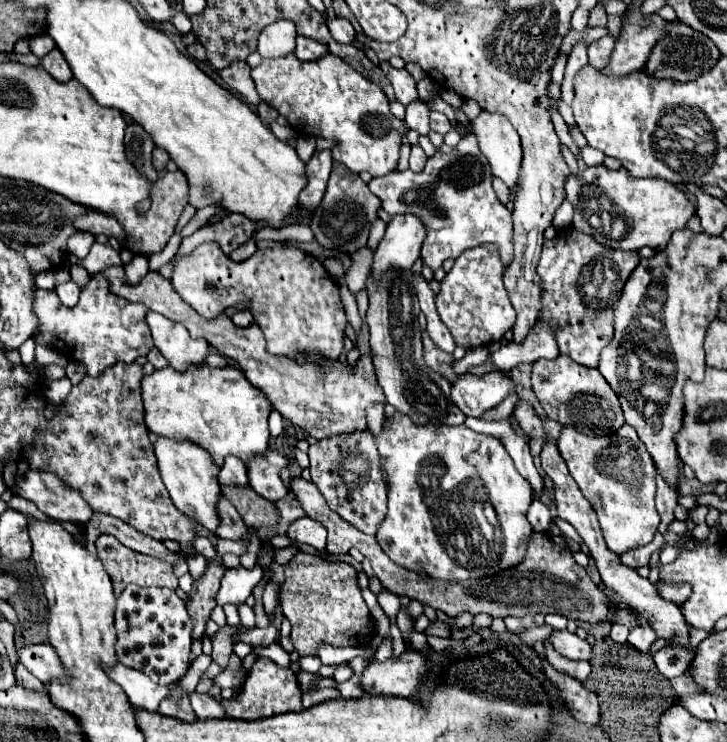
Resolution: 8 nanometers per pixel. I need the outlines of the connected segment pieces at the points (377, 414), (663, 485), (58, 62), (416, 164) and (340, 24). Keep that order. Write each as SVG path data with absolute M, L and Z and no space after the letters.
M375 404L373 407L369 407L369 429L374 434L381 433L383 431L384 422L384 404Z
M657 471L657 497L655 497L655 501L657 501L657 511L661 517L659 533L665 533L667 525L673 521L673 509L677 507L677 497L679 497L679 493Z
M57 47L41 59L41 65L43 65L43 69L45 69L53 79L57 79L57 81L61 81L61 83L73 79L73 73L71 73L65 57L61 55L61 51L59 51Z
M413 145L411 147L411 157L409 157L409 169L411 171L421 171L421 167L425 167L425 161L427 161L425 151L419 145Z
M335 17L333 21L327 21L327 27L331 31L331 37L339 43L353 43L355 41L355 29L347 19Z

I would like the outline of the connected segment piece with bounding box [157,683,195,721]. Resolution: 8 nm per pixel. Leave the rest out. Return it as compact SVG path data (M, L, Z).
M179 683L171 689L171 695L161 701L157 711L167 717L177 717L183 721L191 721L195 717L195 711L191 709L191 703L189 703L189 693Z

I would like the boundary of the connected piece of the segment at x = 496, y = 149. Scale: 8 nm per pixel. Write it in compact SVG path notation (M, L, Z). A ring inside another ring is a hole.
M481 111L479 117L473 119L471 129L477 135L481 153L489 159L493 175L513 191L523 161L521 141L513 125L503 115Z

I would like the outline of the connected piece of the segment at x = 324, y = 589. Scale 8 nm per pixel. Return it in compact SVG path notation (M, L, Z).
M297 553L285 565L285 583L281 587L281 609L291 621L291 641L297 653L315 655L319 643L329 645L365 645L375 631L375 621L361 597L357 571L343 561L325 561L315 555Z

